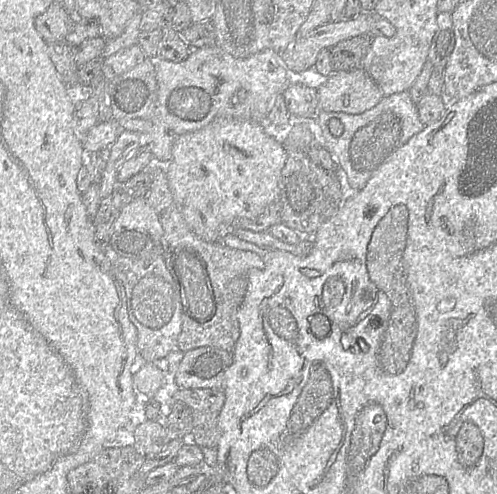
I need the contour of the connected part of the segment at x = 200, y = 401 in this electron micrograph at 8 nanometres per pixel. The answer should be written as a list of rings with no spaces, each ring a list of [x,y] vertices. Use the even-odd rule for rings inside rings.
[[[179,389],[173,394],[173,402],[188,405],[193,415],[191,440],[200,447],[217,448],[219,443],[218,420],[225,402],[222,389]]]

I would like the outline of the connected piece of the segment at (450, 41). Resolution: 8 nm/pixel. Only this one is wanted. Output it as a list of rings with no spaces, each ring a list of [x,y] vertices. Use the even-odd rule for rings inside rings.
[[[452,13],[437,14],[437,31],[428,51],[428,61],[433,66],[445,67],[455,46]]]

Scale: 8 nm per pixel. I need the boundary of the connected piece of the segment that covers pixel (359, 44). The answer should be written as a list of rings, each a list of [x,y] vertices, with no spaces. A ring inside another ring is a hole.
[[[363,34],[340,41],[330,48],[332,72],[361,68],[361,63],[372,44],[372,36]]]

